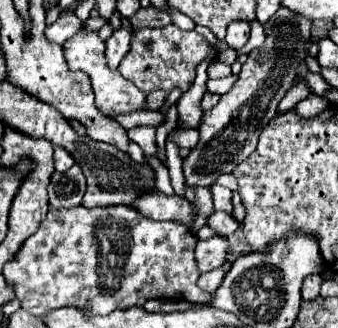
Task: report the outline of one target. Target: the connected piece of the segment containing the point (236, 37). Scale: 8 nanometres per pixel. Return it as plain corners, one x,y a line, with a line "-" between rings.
233,21
229,27
227,27
227,37
225,37
225,43
227,47
239,51
249,39
249,23
247,21

